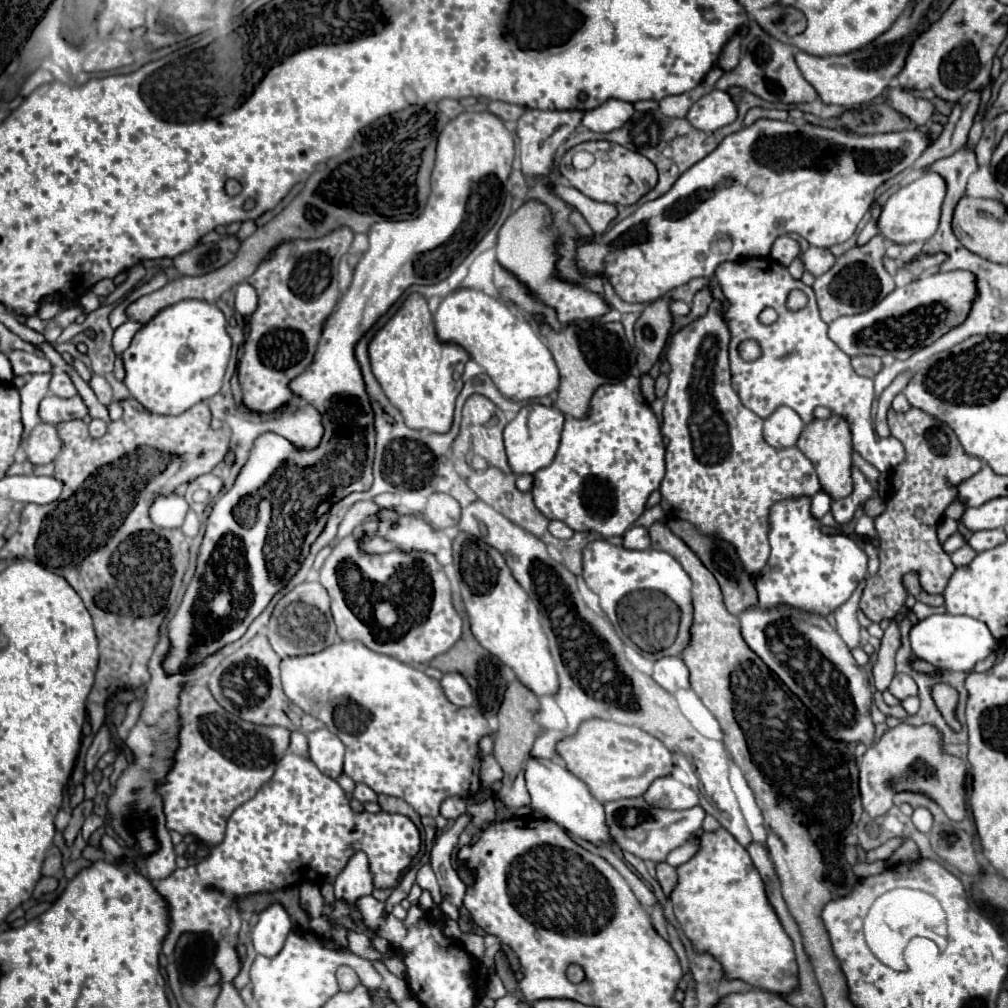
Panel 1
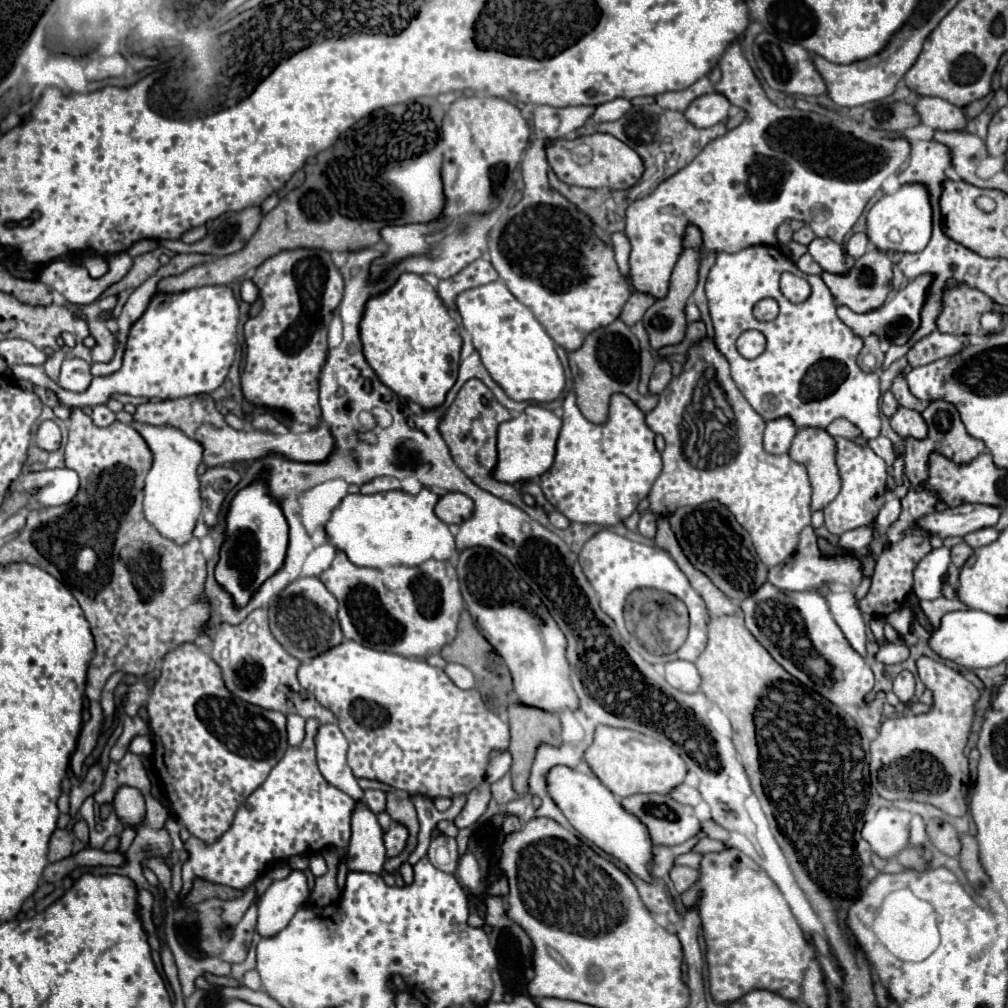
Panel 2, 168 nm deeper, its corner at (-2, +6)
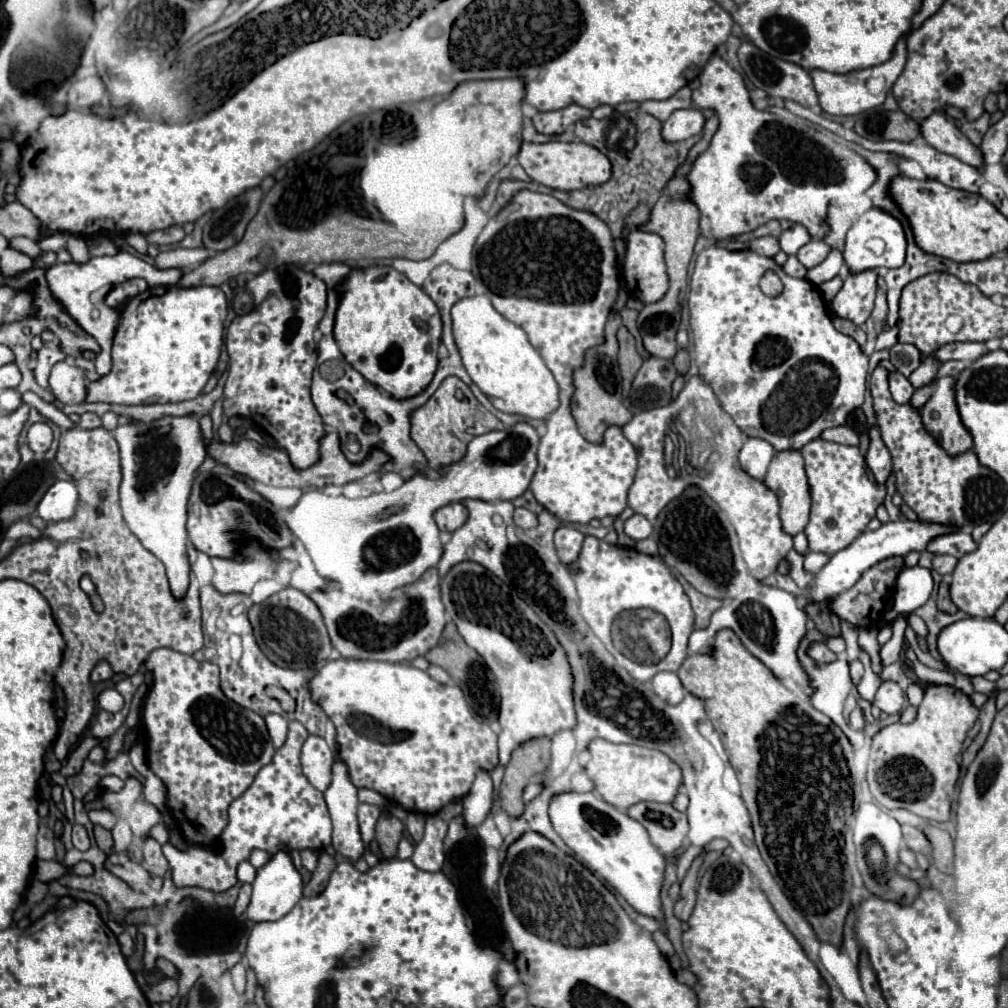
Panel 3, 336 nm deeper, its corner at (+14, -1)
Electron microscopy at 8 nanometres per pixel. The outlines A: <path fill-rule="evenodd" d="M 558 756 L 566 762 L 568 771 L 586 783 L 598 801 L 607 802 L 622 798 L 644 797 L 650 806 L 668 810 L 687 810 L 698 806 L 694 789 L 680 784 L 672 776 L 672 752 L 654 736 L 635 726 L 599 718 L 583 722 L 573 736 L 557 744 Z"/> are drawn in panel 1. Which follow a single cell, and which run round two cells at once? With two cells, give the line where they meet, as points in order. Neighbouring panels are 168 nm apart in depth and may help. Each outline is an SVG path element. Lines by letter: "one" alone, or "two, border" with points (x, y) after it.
A: two, border (667, 776), (658, 777), (643, 796)

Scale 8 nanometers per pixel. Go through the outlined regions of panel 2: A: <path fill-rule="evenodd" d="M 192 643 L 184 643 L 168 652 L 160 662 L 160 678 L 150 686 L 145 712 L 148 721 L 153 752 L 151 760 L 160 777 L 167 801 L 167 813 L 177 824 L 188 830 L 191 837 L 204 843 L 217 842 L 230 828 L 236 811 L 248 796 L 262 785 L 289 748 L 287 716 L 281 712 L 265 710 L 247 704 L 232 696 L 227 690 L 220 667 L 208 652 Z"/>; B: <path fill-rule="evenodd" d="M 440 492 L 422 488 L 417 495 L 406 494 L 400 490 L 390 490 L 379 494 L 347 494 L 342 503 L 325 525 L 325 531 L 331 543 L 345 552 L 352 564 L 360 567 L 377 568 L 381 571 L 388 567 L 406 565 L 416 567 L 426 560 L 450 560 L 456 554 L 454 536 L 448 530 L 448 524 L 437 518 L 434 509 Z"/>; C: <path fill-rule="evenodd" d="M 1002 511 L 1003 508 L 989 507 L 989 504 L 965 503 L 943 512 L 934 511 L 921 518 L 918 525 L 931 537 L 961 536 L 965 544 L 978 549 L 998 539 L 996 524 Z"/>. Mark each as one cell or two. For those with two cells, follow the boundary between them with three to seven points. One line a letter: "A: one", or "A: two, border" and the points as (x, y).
A: one
B: one
C: two, border (995, 527), (981, 527), (970, 531), (963, 537)

